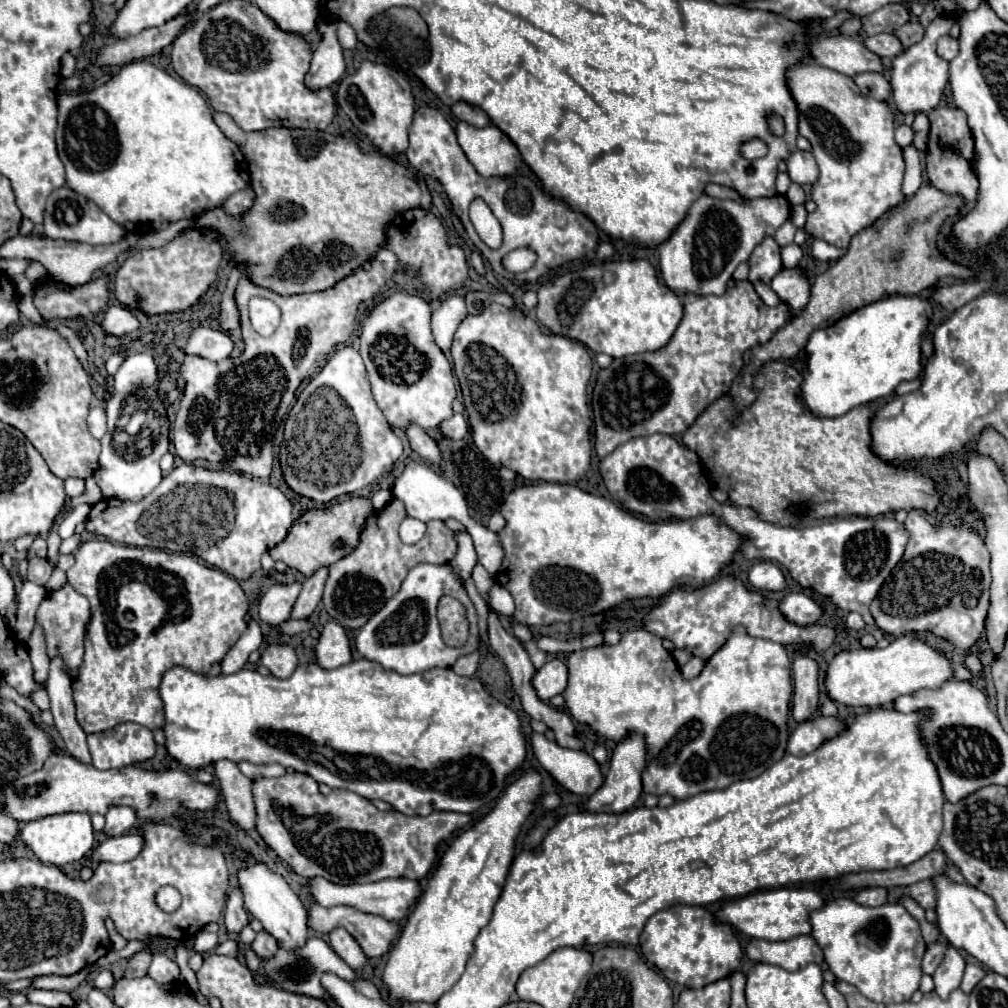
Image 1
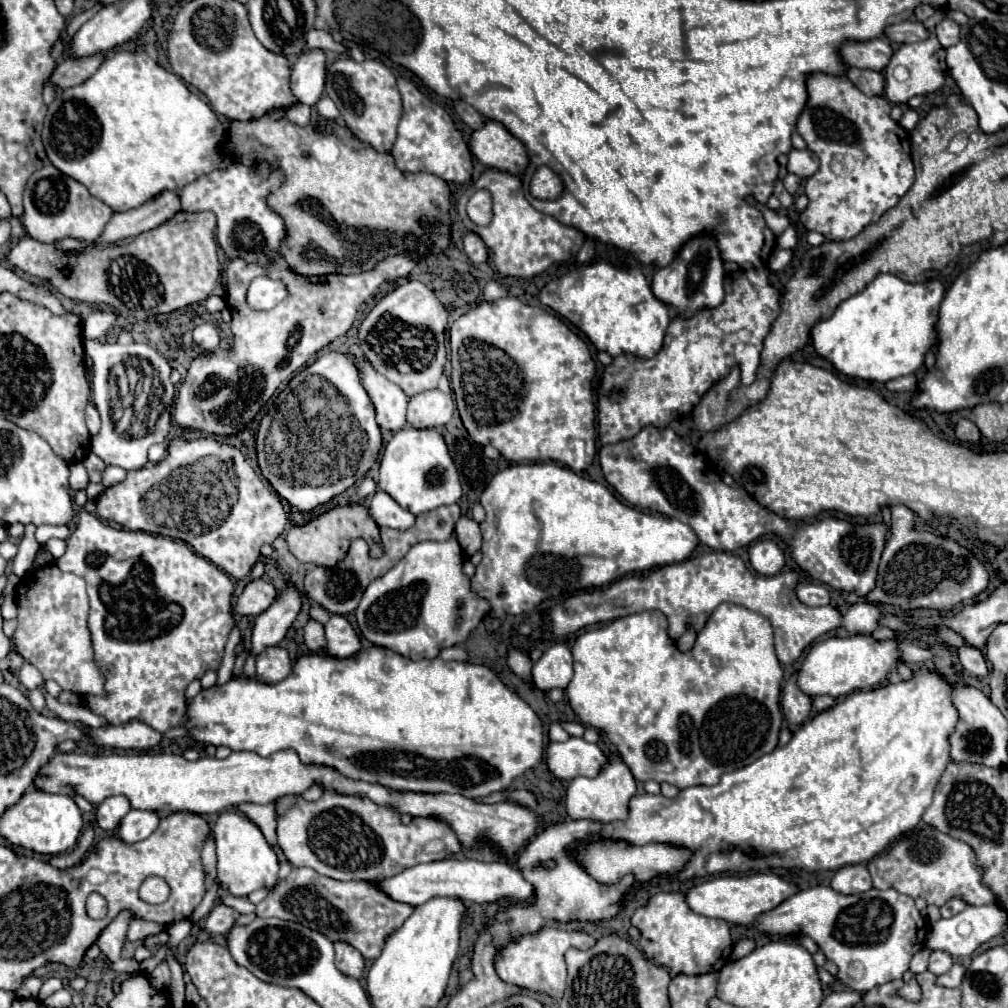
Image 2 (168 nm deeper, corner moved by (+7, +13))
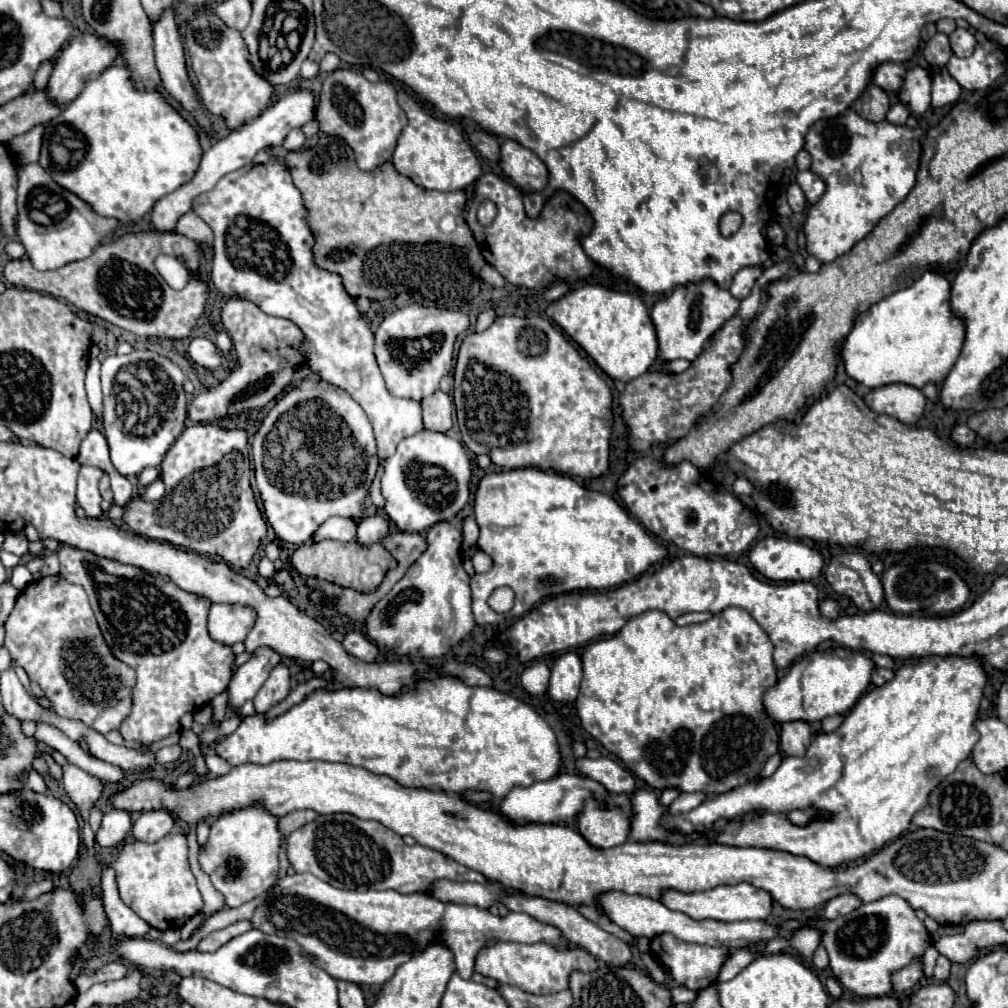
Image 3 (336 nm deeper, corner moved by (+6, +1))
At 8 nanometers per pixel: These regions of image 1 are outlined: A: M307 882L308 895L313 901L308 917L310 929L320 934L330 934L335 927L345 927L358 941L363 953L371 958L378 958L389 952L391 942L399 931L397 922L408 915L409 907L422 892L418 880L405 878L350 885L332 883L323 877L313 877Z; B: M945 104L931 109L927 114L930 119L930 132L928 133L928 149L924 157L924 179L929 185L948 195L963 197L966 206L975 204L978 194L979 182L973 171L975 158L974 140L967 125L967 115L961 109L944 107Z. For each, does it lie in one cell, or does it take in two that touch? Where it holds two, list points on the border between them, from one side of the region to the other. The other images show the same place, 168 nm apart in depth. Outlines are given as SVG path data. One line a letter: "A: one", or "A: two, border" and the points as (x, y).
A: two, border (313, 903), (317, 902), (321, 906), (351, 906), (361, 912), (375, 914), (396, 922)
B: one

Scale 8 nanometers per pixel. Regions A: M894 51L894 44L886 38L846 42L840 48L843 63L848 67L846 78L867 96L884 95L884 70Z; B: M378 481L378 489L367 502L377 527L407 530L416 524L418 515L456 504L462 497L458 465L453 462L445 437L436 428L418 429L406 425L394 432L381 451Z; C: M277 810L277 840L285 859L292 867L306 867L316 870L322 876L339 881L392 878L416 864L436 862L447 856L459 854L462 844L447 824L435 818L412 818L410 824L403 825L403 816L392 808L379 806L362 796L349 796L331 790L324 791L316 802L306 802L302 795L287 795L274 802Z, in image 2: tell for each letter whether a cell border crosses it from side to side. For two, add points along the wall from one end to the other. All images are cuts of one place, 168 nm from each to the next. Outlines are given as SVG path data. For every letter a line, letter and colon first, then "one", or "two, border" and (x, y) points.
A: two, border (848, 67), (873, 69), (883, 73)
B: two, border (378, 489), (386, 491), (415, 517)
C: one

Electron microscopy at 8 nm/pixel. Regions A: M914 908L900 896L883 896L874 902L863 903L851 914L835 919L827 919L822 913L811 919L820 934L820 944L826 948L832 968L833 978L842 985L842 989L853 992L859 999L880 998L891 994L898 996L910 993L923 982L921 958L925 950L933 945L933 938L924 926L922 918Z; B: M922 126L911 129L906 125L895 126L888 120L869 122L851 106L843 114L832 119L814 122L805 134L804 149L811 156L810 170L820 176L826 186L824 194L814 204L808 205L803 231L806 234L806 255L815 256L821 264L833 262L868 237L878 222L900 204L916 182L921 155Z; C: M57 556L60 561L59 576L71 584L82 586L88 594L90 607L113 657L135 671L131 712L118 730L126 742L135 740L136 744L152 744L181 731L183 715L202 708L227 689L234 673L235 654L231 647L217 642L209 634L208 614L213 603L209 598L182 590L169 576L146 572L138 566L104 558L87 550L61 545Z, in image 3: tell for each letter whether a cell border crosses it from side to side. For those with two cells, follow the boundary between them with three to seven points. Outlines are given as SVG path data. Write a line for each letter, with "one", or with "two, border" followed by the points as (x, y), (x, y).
A: two, border (920, 961), (912, 961), (898, 969), (891, 976), (894, 993)
B: one
C: one

